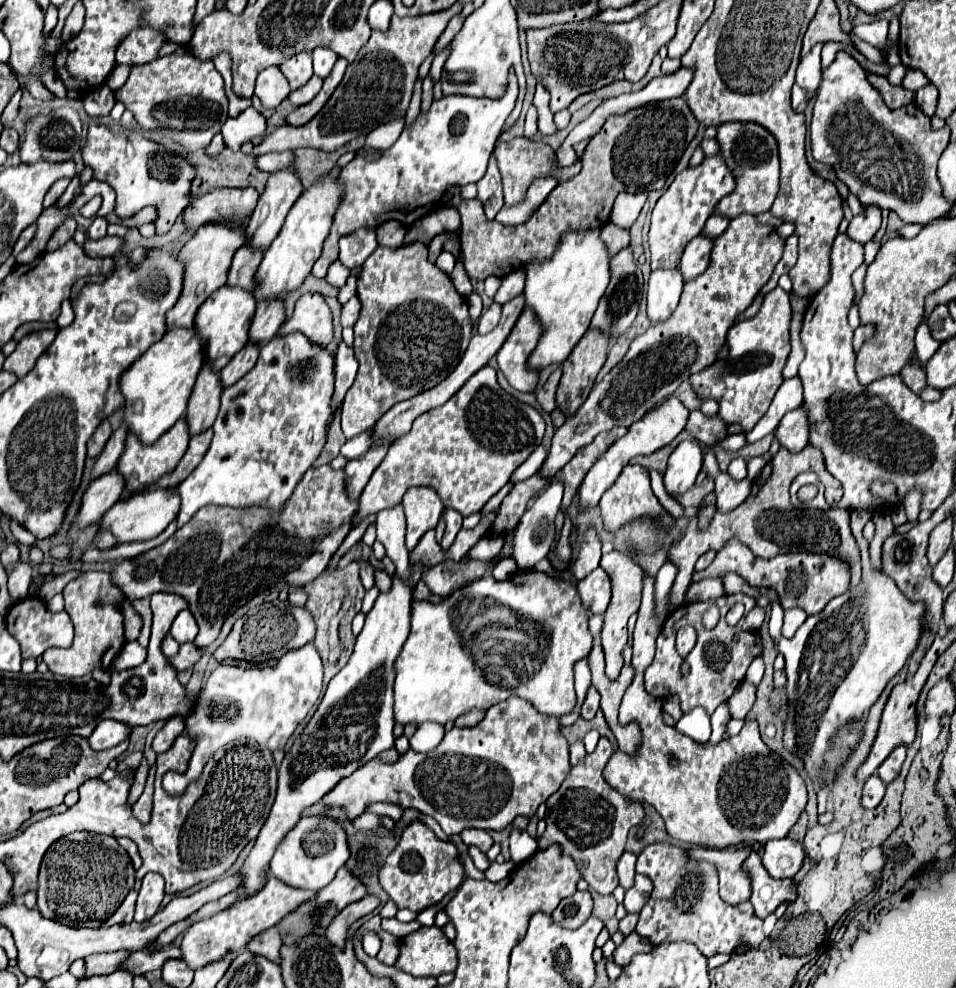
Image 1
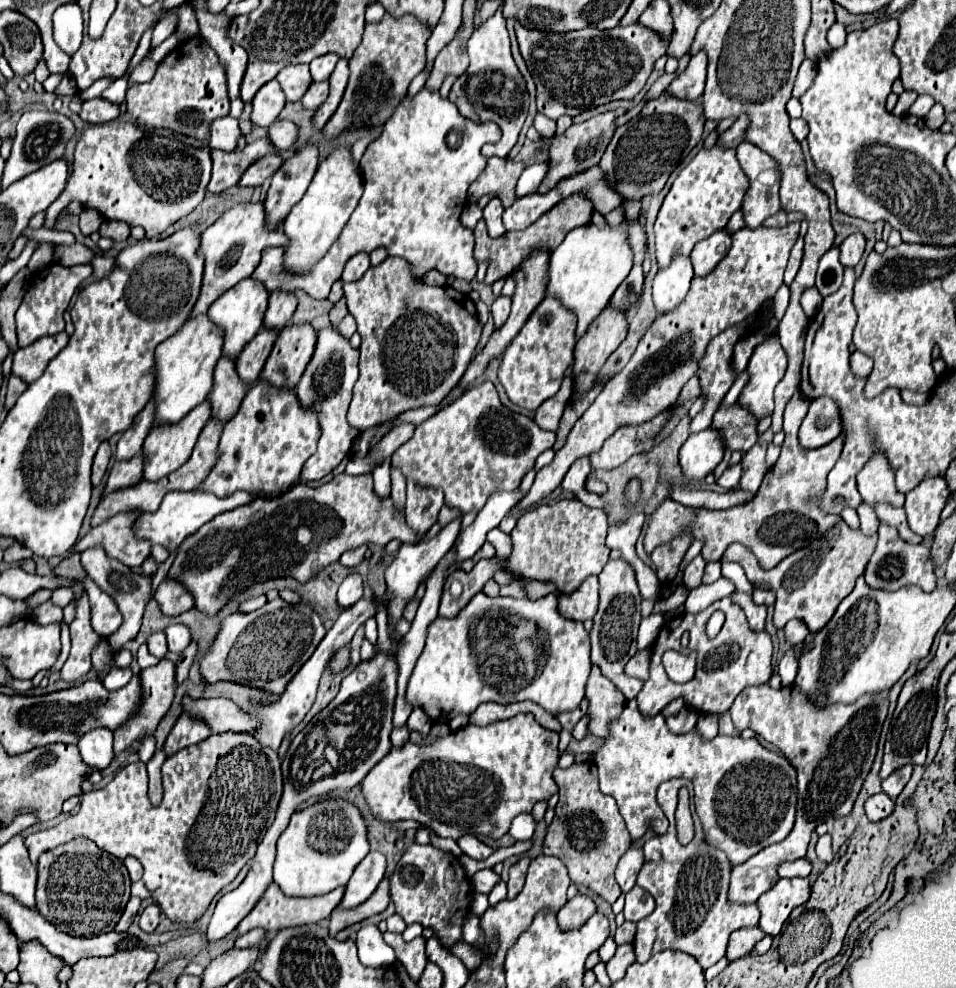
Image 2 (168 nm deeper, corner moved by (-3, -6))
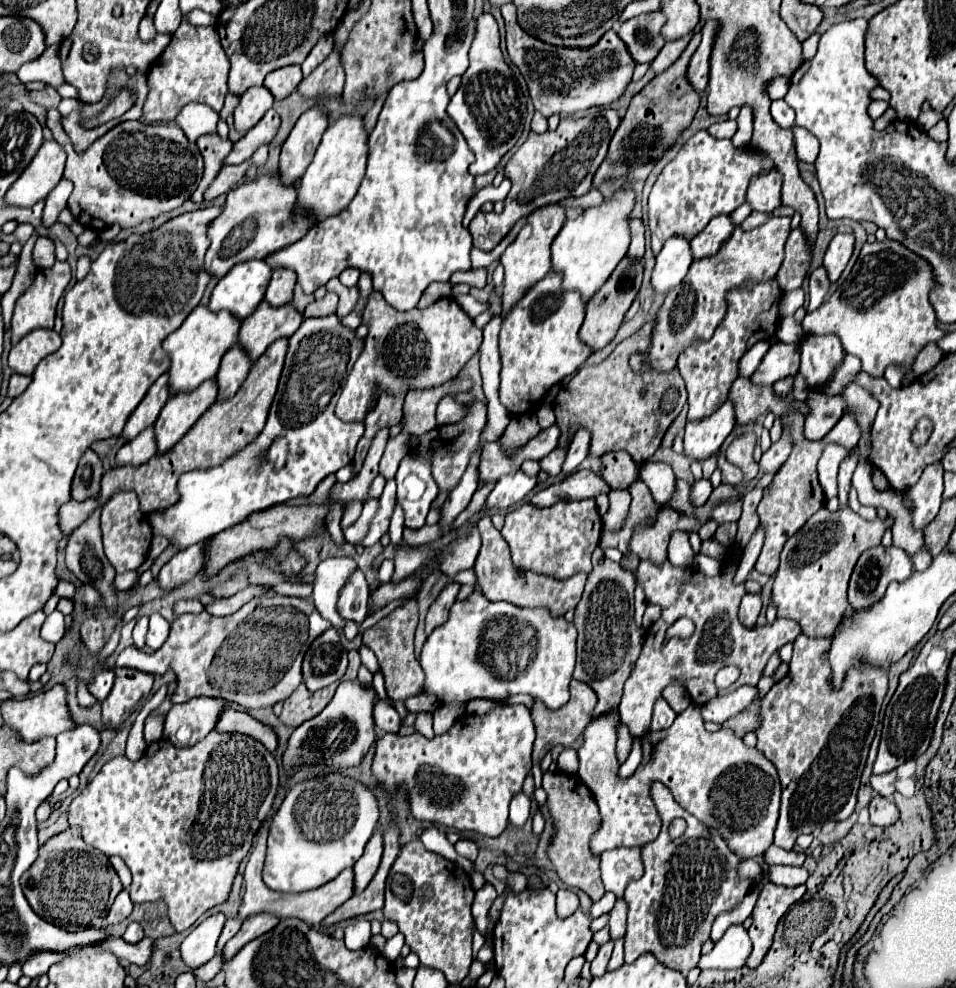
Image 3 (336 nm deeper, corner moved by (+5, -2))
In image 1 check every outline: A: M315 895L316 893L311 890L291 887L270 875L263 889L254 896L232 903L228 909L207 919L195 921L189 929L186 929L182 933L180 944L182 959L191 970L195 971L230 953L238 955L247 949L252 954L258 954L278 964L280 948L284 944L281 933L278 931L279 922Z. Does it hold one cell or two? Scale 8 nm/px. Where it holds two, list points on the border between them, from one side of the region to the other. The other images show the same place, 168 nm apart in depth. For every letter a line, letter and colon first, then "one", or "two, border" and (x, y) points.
A: two, border (277, 927), (272, 926), (260, 931), (244, 946), (245, 948)

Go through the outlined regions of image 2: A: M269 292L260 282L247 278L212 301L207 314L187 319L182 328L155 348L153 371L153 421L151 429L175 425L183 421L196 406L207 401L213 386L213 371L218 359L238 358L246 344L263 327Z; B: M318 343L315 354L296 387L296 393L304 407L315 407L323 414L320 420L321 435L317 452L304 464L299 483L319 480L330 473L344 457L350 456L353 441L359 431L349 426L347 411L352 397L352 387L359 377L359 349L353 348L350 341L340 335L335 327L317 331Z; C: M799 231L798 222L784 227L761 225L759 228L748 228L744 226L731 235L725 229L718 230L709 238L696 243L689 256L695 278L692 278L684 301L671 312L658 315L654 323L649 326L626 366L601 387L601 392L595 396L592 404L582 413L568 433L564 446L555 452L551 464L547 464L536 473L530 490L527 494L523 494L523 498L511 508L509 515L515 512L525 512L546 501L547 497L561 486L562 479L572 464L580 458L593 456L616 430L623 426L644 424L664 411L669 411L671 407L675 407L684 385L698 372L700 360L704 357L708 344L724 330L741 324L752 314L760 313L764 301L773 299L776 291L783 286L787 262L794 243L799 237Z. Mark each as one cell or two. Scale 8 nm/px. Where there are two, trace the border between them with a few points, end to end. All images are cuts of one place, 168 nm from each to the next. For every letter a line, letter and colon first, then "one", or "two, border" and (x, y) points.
A: two, border (207, 314), (207, 317), (222, 332), (222, 356)
B: one
C: two, border (731, 235), (730, 246), (724, 257), (709, 273), (695, 277)

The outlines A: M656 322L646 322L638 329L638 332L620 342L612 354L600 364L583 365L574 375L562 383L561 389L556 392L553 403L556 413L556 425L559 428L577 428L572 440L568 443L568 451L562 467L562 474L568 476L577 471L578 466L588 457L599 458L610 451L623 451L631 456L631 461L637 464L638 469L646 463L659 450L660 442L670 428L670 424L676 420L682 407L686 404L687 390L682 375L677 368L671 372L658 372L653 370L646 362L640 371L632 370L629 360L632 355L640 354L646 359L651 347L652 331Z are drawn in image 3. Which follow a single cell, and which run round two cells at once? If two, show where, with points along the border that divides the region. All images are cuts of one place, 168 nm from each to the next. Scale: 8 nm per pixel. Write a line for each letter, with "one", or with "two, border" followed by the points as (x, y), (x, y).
A: two, border (576, 427), (584, 426), (590, 432), (589, 456)

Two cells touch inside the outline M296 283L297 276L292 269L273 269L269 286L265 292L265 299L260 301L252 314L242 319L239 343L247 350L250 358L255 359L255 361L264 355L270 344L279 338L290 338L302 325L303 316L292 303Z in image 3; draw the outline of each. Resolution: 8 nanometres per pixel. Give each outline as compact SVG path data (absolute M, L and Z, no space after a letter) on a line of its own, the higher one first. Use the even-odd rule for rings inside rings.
M273 269L269 286L265 292L265 300L272 306L284 306L292 302L297 283L296 273L292 269Z
M263 299L252 314L242 319L239 343L257 361L274 341L296 333L302 322L303 316L292 302L275 307Z

